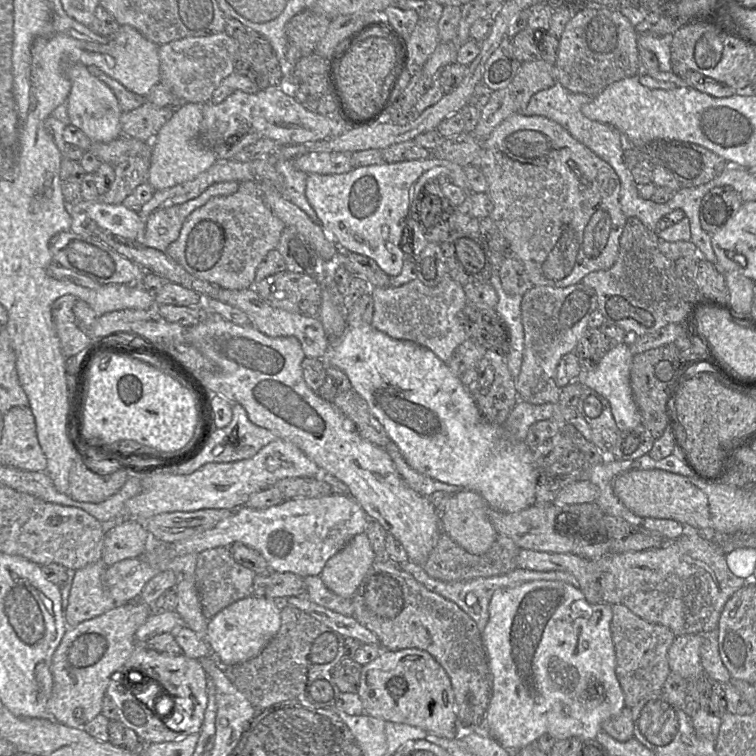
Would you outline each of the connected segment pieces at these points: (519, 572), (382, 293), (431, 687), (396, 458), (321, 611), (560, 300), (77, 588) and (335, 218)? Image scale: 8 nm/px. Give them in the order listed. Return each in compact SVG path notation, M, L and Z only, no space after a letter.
M411 561L398 564L405 572L411 574L415 580L424 585L428 590L435 592L442 597L456 603L467 615L469 615L477 624L477 627L482 632L485 628L485 622L489 620L489 603L493 593L502 588L513 588L520 584L536 580L560 581L579 588L578 580L570 573L564 571L535 571L528 569L517 568L513 571L492 577L475 578L468 581L445 582L437 580L429 576L422 566Z
M452 278L430 287L413 280L398 287L371 287L374 302L371 326L397 340L409 340L431 350L447 363L455 349L469 338L461 323L461 312L467 305L464 288Z
M382 650L375 660L362 667L357 694L361 698L364 713L368 715L386 722L419 727L439 737L454 739L460 736L450 677L425 650Z
M391 440L384 448L390 456L394 467L405 483L418 494L429 497L435 492L442 491L448 494L455 494L461 491L454 485L446 484L432 479L415 469L413 469L405 460L398 446Z
M291 596L281 600L279 603L281 606L291 605L300 609L344 637L355 638L362 644L380 646L377 636L361 625L354 616L345 616L334 612L310 601L304 596Z
M582 282L564 288L533 286L522 296L524 351L521 370L515 379L519 401L530 404L559 403L561 388L556 384L556 368L565 354L574 351L595 310L596 293Z
M102 560L76 570L68 597L64 619L69 627L114 609L114 600L104 586L107 566Z
M431 156L423 160L384 162L353 168L343 174L311 173L307 175L305 195L319 219L319 224L342 250L374 260L387 275L394 277L401 272L406 256L406 250L402 248L402 237L410 205L427 182L436 181L439 177L447 177L467 195L472 193L463 167Z

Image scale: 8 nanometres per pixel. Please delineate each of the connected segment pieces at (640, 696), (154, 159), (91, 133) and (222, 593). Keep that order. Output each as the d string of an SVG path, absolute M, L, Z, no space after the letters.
M623 604L612 605L611 635L616 652L616 676L625 697L625 706L632 708L645 698L662 695L663 685L672 672L668 651L676 635L667 627L650 623Z
M184 103L173 112L170 119L161 127L150 141L151 156L149 183L155 191L167 189L197 177L212 167L217 161L214 150L199 142L199 132L203 120L202 104Z
M82 63L66 64L65 74L71 83L66 101L69 124L83 131L93 141L108 143L120 137L122 135L120 126L122 111L112 90L91 75Z
M228 547L207 549L197 554L193 582L200 597L202 613L209 621L222 609L252 593L256 573L237 563Z

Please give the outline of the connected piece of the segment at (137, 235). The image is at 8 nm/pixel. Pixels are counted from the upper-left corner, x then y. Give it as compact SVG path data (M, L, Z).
M96 200L67 204L68 207L69 205L78 205L100 228L141 243L145 233L145 219L123 204L106 204Z

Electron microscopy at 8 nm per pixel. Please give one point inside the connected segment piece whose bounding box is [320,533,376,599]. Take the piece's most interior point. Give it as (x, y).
(342, 574)

